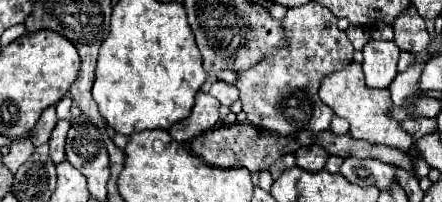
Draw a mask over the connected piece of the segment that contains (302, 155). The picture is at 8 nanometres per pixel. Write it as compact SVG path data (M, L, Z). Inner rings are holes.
M319 144L305 146L305 148L299 148L299 150L295 152L297 166L303 168L303 170L309 170L309 172L319 172L319 170L323 170L327 156L329 156L329 154L327 154Z

